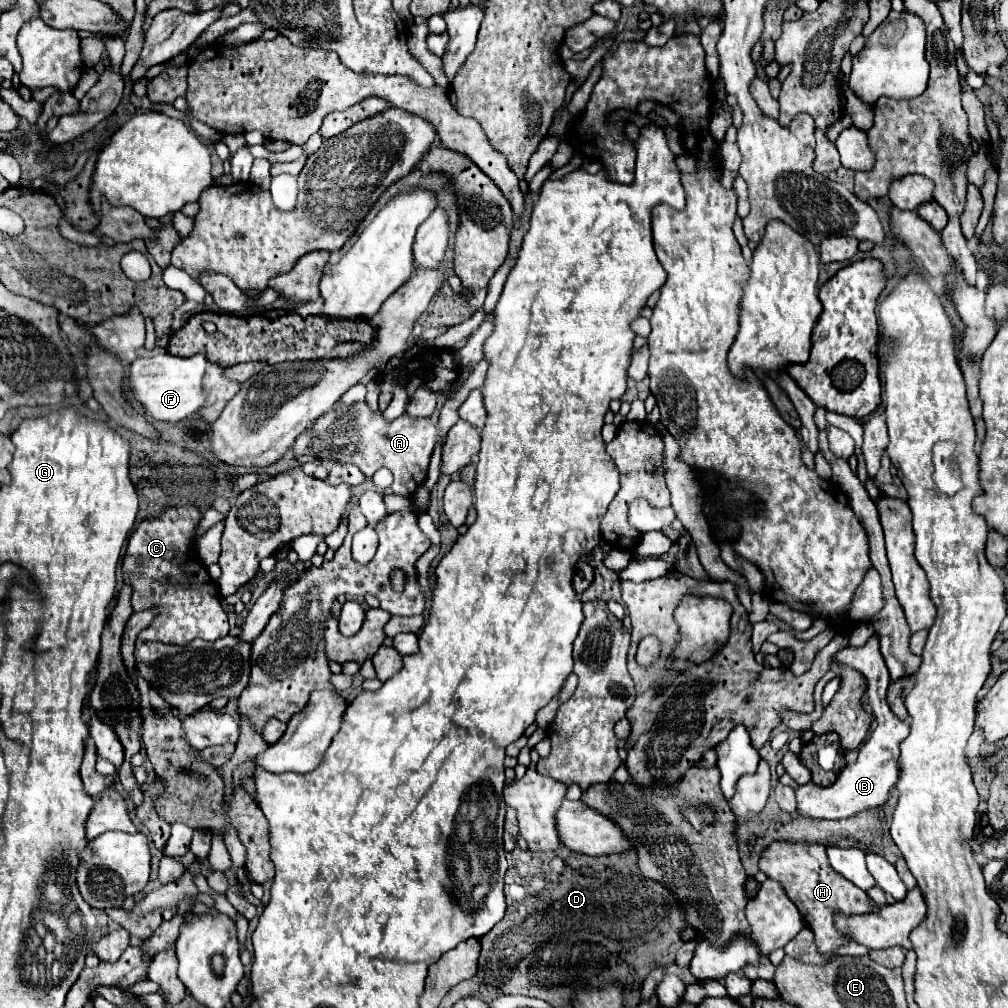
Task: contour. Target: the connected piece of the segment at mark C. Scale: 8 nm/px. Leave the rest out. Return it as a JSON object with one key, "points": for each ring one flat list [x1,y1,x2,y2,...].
{"points":[[170,506,160,516,140,522,140,526,132,532,128,540,128,548,122,560,122,578,124,584,132,586,132,608,134,612,156,608,158,614,148,628,144,628,138,638,140,640,158,640,164,644,184,646,194,638,202,640,218,640,228,634,228,616,220,604,220,592,216,582,210,578,206,566,198,562,196,554,196,528,202,520,202,514,196,506]]}

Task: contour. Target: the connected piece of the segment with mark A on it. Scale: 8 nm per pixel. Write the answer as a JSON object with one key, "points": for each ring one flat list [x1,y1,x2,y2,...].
{"points":[[364,400,354,402,352,406,338,406,332,408,328,414,320,416,310,428,310,452,318,460,326,462,340,462,340,464,354,464,364,472,368,478,378,468,388,468,396,478,392,484,394,494,412,496,418,486,422,486,430,456,434,450,436,440,436,426,430,418,412,418,410,414,402,414,392,422,386,422,380,410,372,410]]}

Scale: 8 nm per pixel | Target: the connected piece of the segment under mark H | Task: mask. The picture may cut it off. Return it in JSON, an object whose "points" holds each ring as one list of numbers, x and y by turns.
{"points":[[772,842,760,858,760,870,772,878,778,880,788,896,794,900,794,904,800,908,800,914,806,920,806,926,814,932,816,946,822,954,832,952,838,946,848,944,850,940,836,932,834,926,834,912,840,910,844,914,868,914,874,912,878,906,872,904,868,894,854,886,850,880,846,880,842,874,838,874,828,858,826,858,826,846,824,844,804,844,804,842]]}

